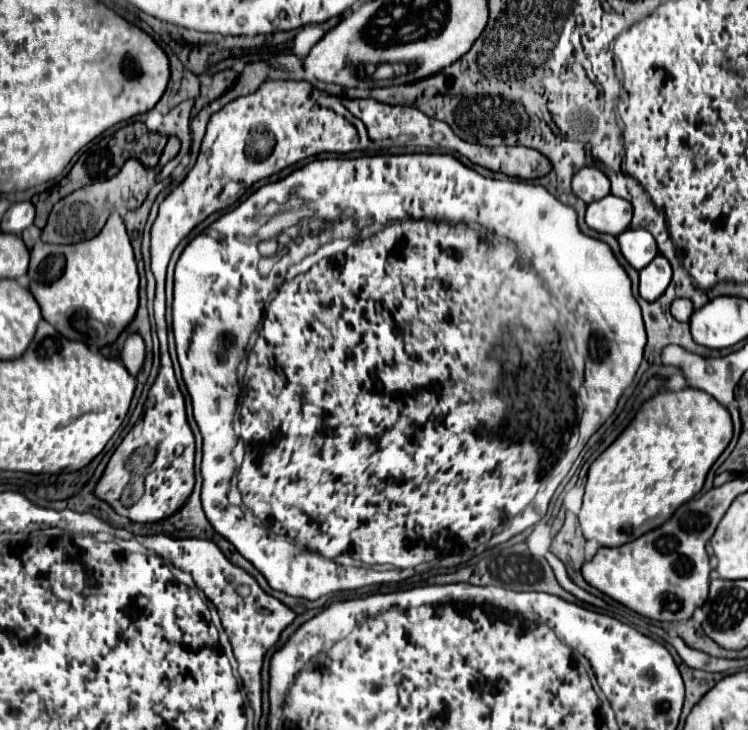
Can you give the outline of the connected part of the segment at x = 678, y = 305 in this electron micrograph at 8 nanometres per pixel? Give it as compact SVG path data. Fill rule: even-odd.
M678 298L672 302L672 316L680 322L688 322L690 316L692 316L694 308L692 308L692 302L688 298Z

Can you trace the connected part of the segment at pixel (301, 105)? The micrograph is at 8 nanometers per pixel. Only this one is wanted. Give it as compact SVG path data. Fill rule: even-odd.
M268 80L256 92L248 96L240 96L228 102L222 110L218 110L218 114L212 114L194 168L188 172L182 184L176 186L160 204L158 218L150 232L150 258L152 258L150 268L156 278L156 298L154 298L156 328L166 330L164 278L166 278L166 266L170 262L170 256L194 226L206 220L212 212L220 210L218 196L228 182L234 180L252 186L254 182L268 178L320 152L346 154L352 150L384 150L392 146L448 148L460 152L472 164L478 164L492 172L502 172L506 176L522 178L522 180L542 178L552 170L552 162L538 150L518 148L518 146L484 148L480 144L468 144L460 140L448 124L428 118L418 108L391 106L372 98L350 100L350 98L331 96L314 88L306 80L298 80L298 82ZM342 108L348 112L340 114L338 110Z

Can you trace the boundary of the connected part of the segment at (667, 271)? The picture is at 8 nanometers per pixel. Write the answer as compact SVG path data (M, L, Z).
M658 254L644 270L640 270L640 296L648 302L654 302L664 294L670 280L672 280L670 262Z

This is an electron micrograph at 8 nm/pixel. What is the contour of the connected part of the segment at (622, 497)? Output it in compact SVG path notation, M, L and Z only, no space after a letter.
M696 388L678 392L662 390L642 404L626 430L592 462L586 480L580 528L584 538L596 538L600 546L622 546L666 522L682 502L694 498L706 480L710 466L720 458L732 440L732 418L728 410L710 394Z

